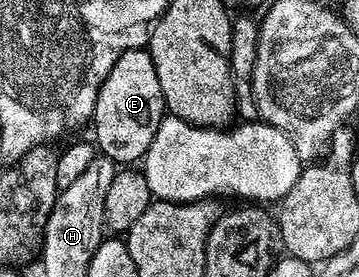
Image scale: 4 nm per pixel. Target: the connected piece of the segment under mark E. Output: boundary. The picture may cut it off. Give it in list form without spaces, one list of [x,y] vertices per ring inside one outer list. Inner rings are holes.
[[[146,47],[128,48],[113,70],[105,78],[95,103],[95,137],[93,143],[102,155],[110,158],[116,166],[131,166],[142,161],[157,128],[165,117],[165,105],[161,94],[161,82],[153,66],[153,58]]]

